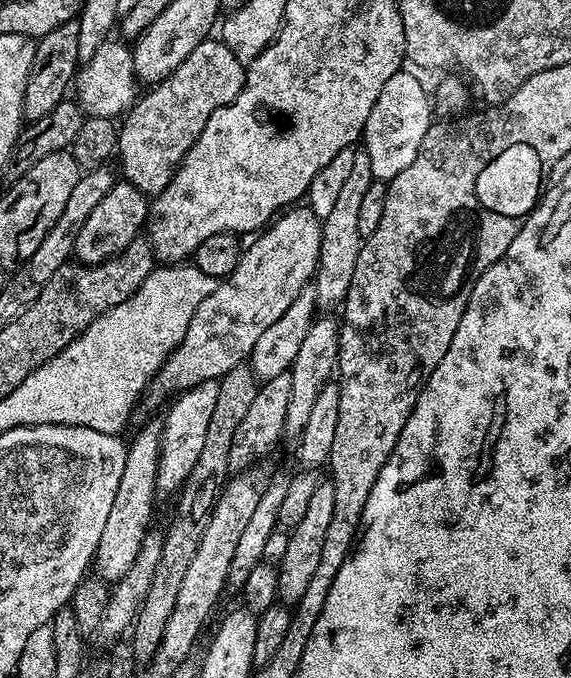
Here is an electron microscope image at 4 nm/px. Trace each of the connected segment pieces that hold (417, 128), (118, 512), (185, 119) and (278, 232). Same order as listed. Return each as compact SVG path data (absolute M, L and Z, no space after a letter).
M407 70L395 72L382 86L364 127L362 150L370 158L373 177L387 182L402 174L402 170L414 162L418 146L422 146L422 138L426 138L426 130L432 123L432 104L423 82Z
M155 431L140 433L136 441L130 444L128 448L128 458L124 474L122 474L122 482L118 485L118 494L114 497L114 506L110 506L110 515L106 517L106 527L102 530L102 538L98 538L98 546L96 547L96 555L94 557L94 572L101 581L115 582L121 580L126 574L126 570L130 570L130 566L134 566L134 562L138 558L138 554L144 551L146 541L144 535L148 532L148 523L152 520L152 498L156 496L156 459L160 456L160 437Z
M209 38L194 46L194 50L188 55L186 62L178 66L178 70L174 70L151 90L145 91L148 93L142 98L140 96L127 109L123 117L124 125L121 123L118 128L118 156L119 159L124 159L123 179L145 194L159 194L168 184L174 169L183 161L184 155L194 146L194 138L202 134L202 126L210 122L210 114L226 106L226 102L230 102L234 94L242 90L245 75L245 65L234 58L223 40Z
M289 207L283 214L277 215L263 229L265 232L249 248L247 245L243 249L234 271L227 278L221 279L216 289L198 306L198 310L194 310L194 318L190 318L190 326L180 340L180 347L172 349L160 369L150 377L142 395L135 401L134 412L136 408L138 415L152 416L180 393L207 380L219 380L231 368L243 365L251 357L258 338L262 338L262 334L266 334L266 330L270 330L270 326L274 326L274 322L278 322L278 318L282 318L282 314L290 310L290 302L298 298L302 289L309 287L316 275L316 266L320 263L322 220L311 207L300 207Z

